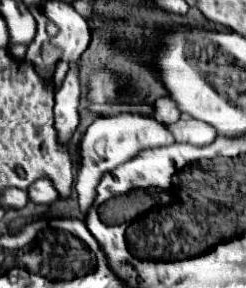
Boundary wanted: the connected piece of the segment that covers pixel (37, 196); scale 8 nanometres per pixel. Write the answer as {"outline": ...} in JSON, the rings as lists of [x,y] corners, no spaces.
{"outline":[[[40,179],[27,190],[28,200],[36,205],[52,205],[58,199],[56,189],[48,179]]]}

